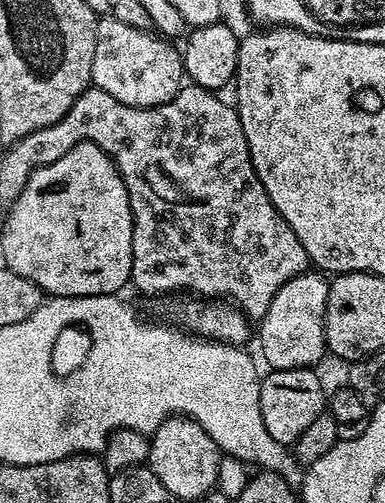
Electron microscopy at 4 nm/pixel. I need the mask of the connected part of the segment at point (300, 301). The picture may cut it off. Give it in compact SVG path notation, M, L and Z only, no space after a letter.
M307 272L288 280L280 292L272 300L268 312L260 320L262 326L262 354L266 357L267 367L270 370L305 370L317 367L317 362L322 357L327 357L326 344L326 305L328 304L328 292L330 282L322 279L318 272Z

